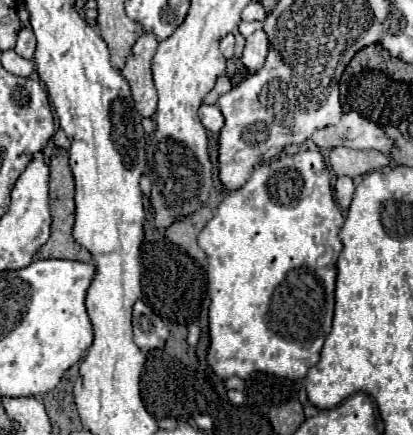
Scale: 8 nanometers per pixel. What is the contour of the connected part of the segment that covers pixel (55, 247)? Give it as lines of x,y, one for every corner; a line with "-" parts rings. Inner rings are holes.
54,149
50,157
50,209
52,209
52,233
50,239
40,247
38,257
40,259
72,259
72,261
82,261
88,263
92,261
90,253
82,249
74,237
72,237
72,225
74,225
74,177
70,173
68,165
68,151
64,149

